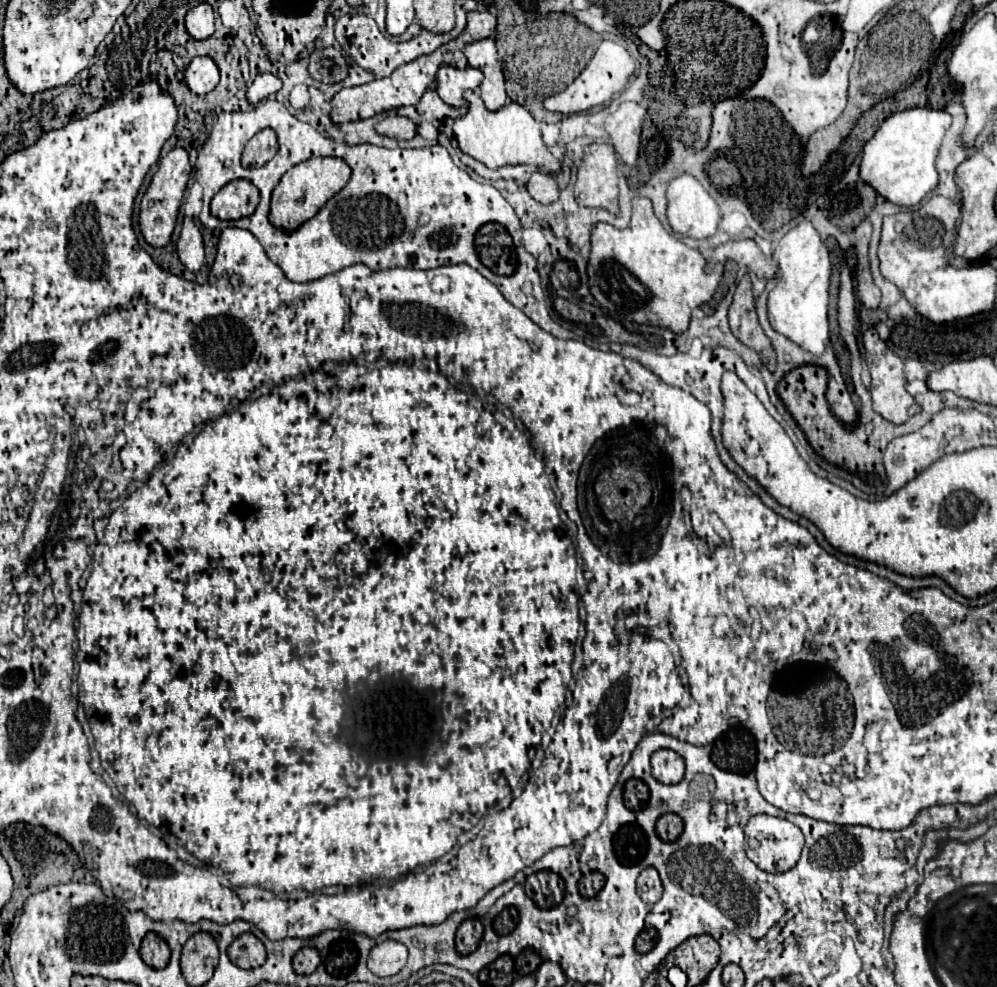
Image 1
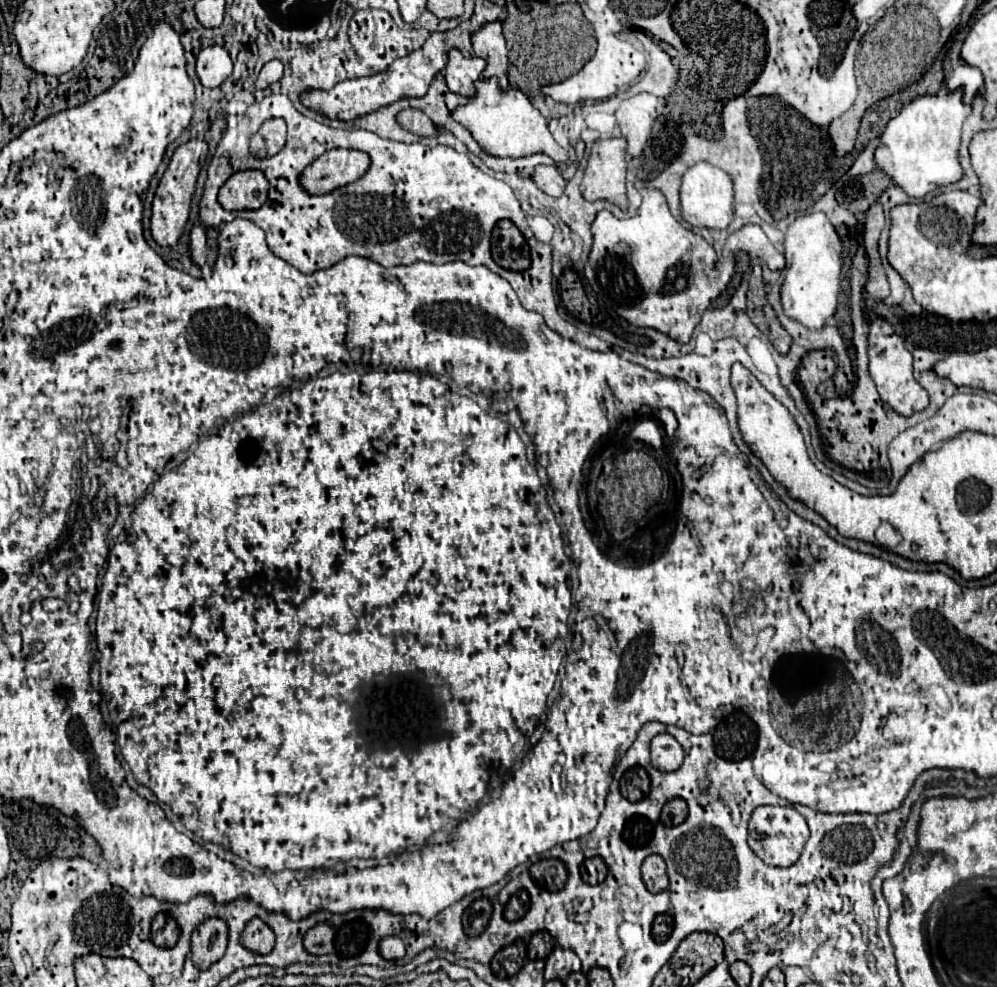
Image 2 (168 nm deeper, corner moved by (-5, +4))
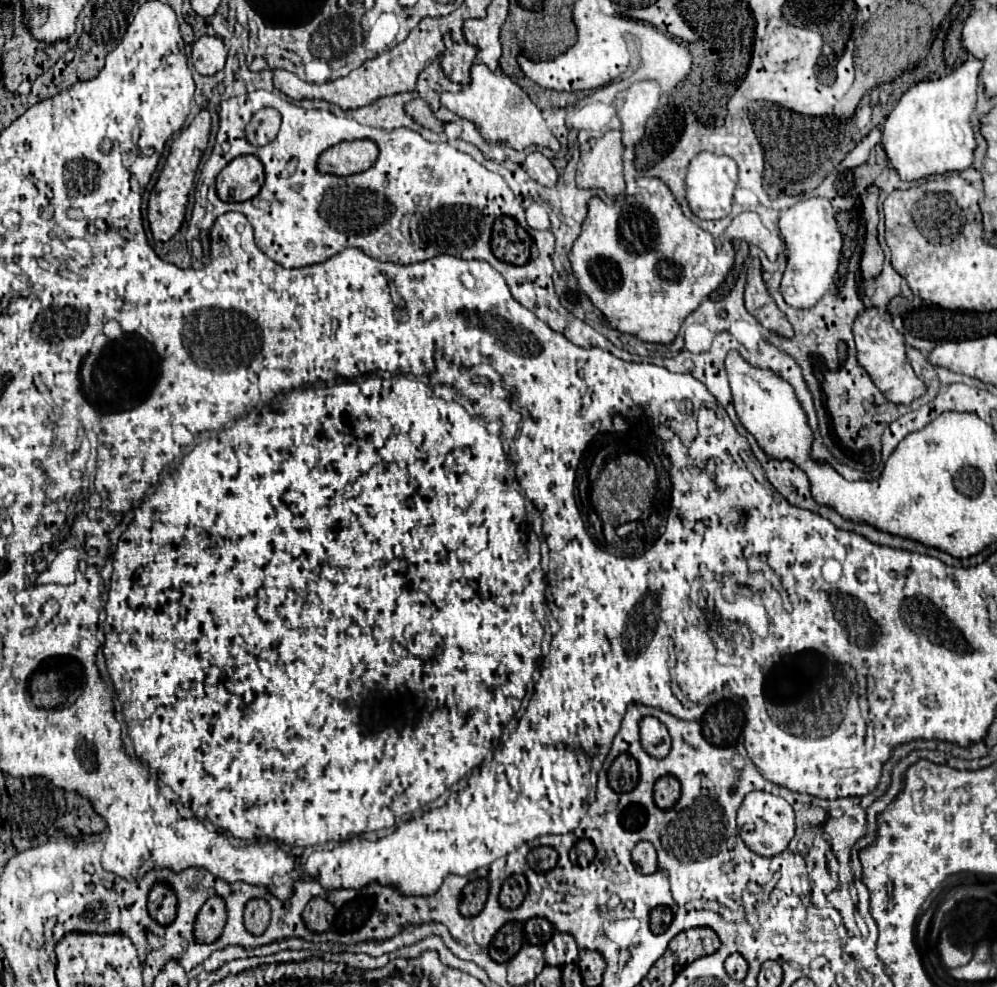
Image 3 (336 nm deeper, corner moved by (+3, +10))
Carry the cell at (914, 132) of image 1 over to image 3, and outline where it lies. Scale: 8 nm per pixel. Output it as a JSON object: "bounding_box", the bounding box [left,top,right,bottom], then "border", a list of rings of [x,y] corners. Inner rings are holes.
{"bounding_box":[883,60,981,182],"border":[[[967,60],[963,66],[939,80],[919,82],[911,86],[891,110],[883,122],[883,148],[897,170],[899,178],[905,182],[919,180],[931,174],[947,174],[967,170],[973,162],[975,138],[969,124],[969,116],[975,106],[977,74],[981,70],[979,60]]]}

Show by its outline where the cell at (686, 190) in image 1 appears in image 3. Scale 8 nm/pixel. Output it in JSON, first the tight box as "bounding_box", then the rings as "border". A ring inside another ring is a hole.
{"bounding_box":[685,152,737,220],"border":[[[699,152],[685,176],[685,198],[691,212],[703,220],[719,220],[731,212],[733,190],[737,184],[737,164],[729,156],[717,156],[711,152]]]}

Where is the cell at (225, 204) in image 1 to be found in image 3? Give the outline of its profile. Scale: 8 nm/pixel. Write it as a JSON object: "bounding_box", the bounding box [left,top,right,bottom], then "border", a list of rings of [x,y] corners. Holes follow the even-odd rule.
{"bounding_box":[217,154,263,202],"border":[[[247,154],[231,160],[217,176],[217,196],[223,202],[245,202],[259,194],[263,186],[261,162]]]}

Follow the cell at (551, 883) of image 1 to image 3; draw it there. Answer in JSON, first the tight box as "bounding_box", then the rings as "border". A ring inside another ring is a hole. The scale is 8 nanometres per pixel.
{"bounding_box":[527,846,557,872],"border":[[[539,846],[539,848],[533,848],[529,854],[527,854],[527,864],[537,870],[537,872],[549,872],[551,868],[555,868],[557,864],[557,852],[549,846]]]}

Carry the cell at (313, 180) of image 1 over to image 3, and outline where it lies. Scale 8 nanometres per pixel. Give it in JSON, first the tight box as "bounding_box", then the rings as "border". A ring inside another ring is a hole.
{"bounding_box":[317,140,377,176],"border":[[[371,140],[339,142],[321,154],[321,158],[317,160],[317,170],[321,170],[323,174],[351,176],[367,170],[375,162],[377,154],[377,144]]]}

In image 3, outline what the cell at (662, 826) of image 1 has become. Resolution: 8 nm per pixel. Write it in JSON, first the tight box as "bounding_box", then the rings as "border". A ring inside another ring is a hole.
{"bounding_box":[655,776,681,810],"border":[[[663,776],[663,778],[657,780],[657,784],[655,784],[655,804],[657,804],[657,808],[661,808],[661,810],[673,808],[677,804],[679,796],[681,796],[681,786],[679,786],[677,778]]]}

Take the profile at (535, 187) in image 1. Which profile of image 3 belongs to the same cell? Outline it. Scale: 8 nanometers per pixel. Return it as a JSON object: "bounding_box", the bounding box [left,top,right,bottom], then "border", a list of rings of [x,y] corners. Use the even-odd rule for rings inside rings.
{"bounding_box":[523,152,557,188],"border":[[[531,152],[527,154],[525,162],[523,162],[525,172],[539,184],[551,188],[557,184],[557,170],[553,168],[553,164],[539,152]]]}

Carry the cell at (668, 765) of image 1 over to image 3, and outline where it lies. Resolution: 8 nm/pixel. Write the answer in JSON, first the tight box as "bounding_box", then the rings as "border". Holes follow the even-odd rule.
{"bounding_box":[639,716,671,758],"border":[[[647,716],[647,718],[641,720],[639,730],[641,730],[641,746],[649,756],[665,758],[665,754],[669,754],[671,736],[669,736],[663,722],[659,722],[657,718]]]}

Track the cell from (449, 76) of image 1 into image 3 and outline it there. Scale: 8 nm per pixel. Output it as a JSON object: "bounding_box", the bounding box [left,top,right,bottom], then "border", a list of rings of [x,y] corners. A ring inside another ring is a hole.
{"bounding_box":[441,36,477,84],"border":[[[449,36],[445,40],[445,54],[441,56],[441,68],[445,76],[455,84],[469,84],[471,66],[476,61],[477,48],[469,44],[457,44]]]}

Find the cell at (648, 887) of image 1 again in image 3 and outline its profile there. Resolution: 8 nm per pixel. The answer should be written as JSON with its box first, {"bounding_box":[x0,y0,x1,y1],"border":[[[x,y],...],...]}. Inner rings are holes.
{"bounding_box":[633,842,657,874],"border":[[[639,842],[633,848],[633,862],[643,874],[655,874],[657,872],[657,854],[653,844],[649,842]]]}

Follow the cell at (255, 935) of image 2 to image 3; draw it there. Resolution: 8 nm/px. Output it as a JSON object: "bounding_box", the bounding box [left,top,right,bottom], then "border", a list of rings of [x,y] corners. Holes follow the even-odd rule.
{"bounding_box":[245,900,271,934],"border":[[[249,900],[245,906],[245,928],[249,934],[263,934],[269,926],[271,910],[265,900]]]}

